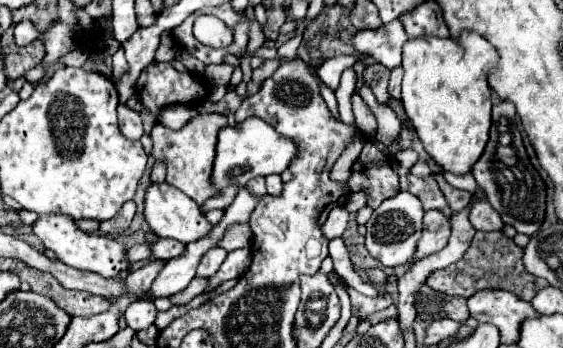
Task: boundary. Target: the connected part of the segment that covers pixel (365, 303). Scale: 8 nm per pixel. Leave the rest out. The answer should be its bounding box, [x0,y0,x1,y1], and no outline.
[348,288,392,318]

